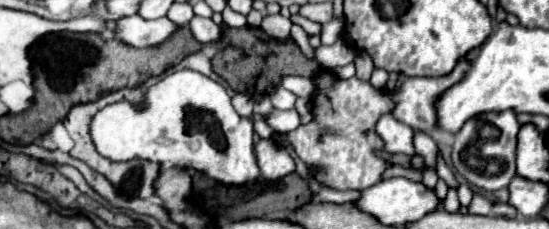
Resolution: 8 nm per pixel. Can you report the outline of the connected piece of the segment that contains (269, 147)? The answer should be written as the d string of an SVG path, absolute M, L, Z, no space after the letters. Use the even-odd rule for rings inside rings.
M270 138L270 140L260 140L256 146L256 158L258 158L258 166L262 170L262 176L266 180L280 180L292 172L296 172L296 162L294 158L290 158L290 154L286 152L286 148L276 140L276 138Z

